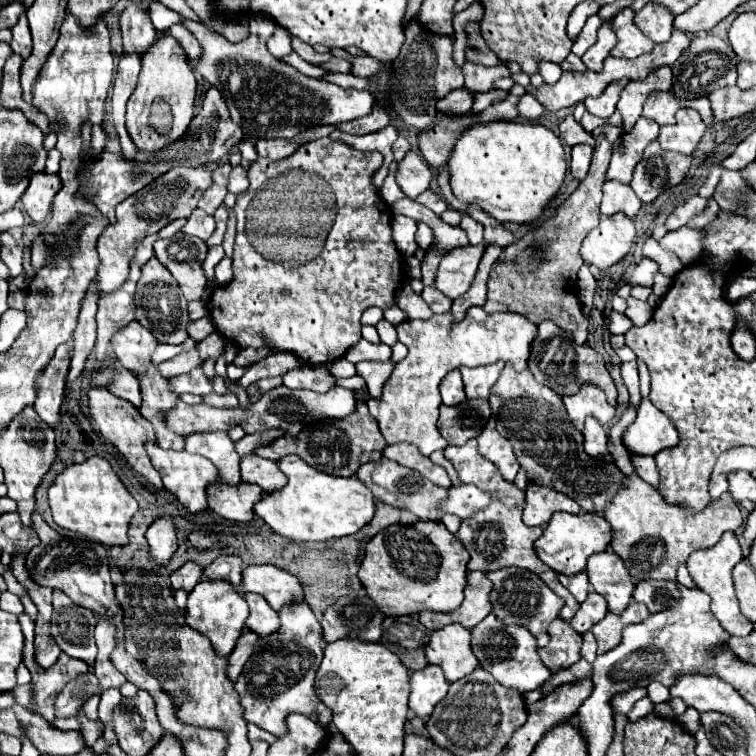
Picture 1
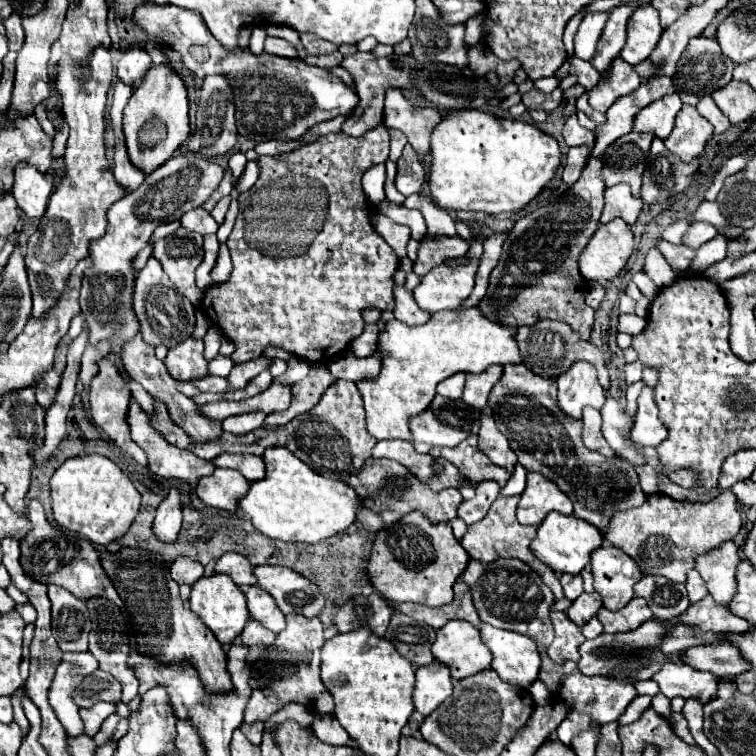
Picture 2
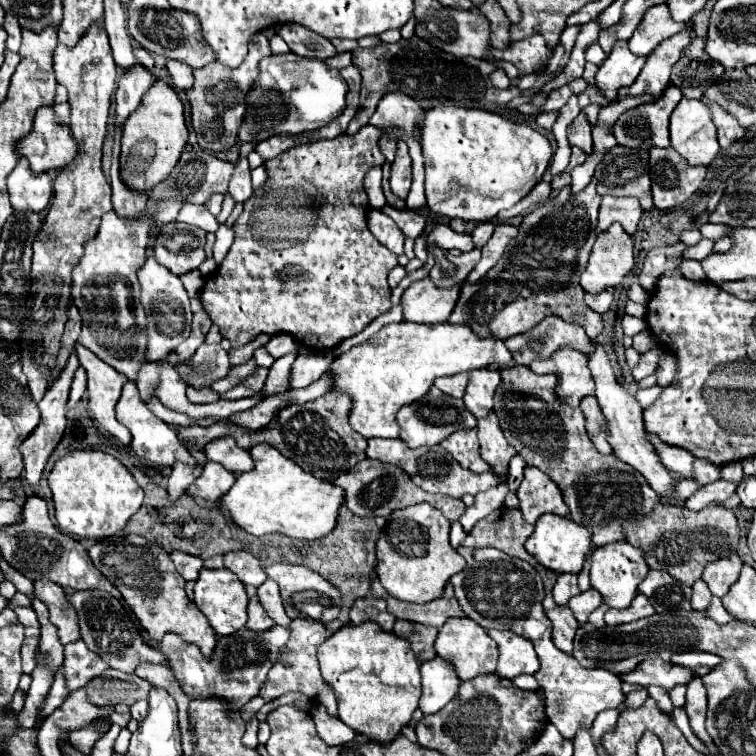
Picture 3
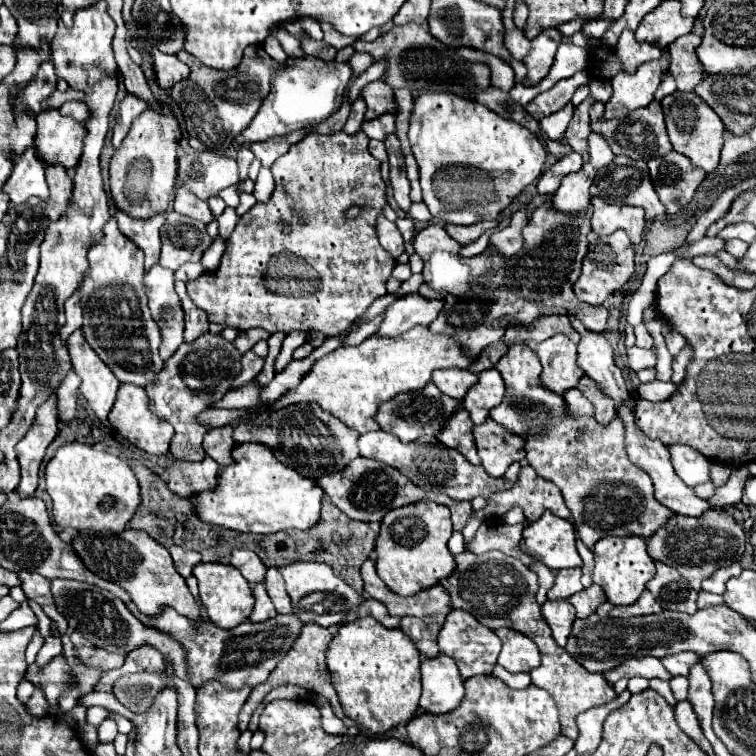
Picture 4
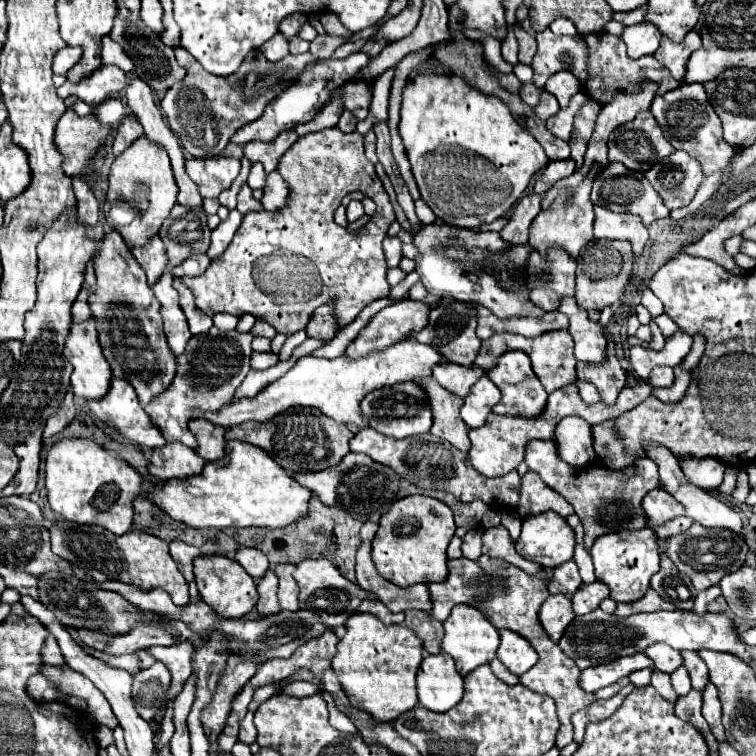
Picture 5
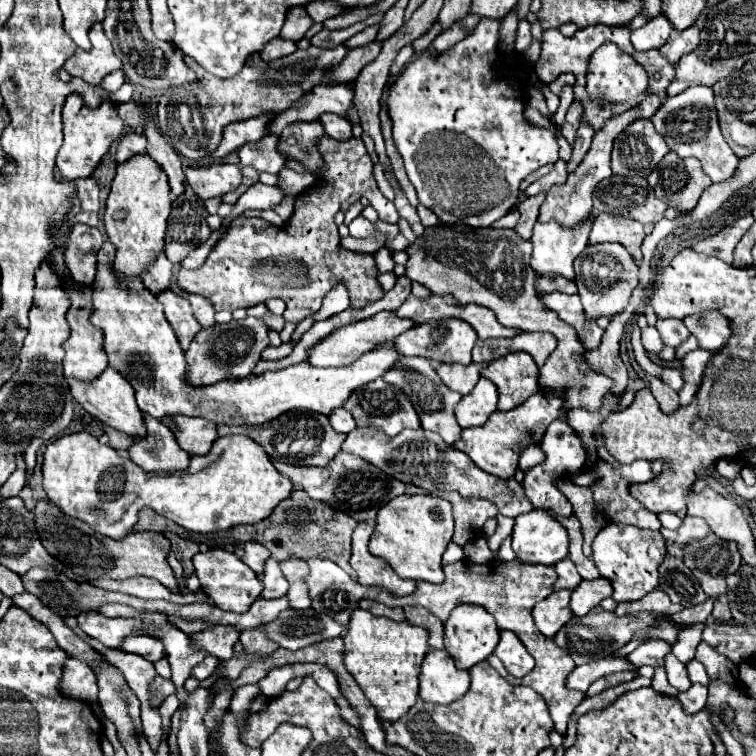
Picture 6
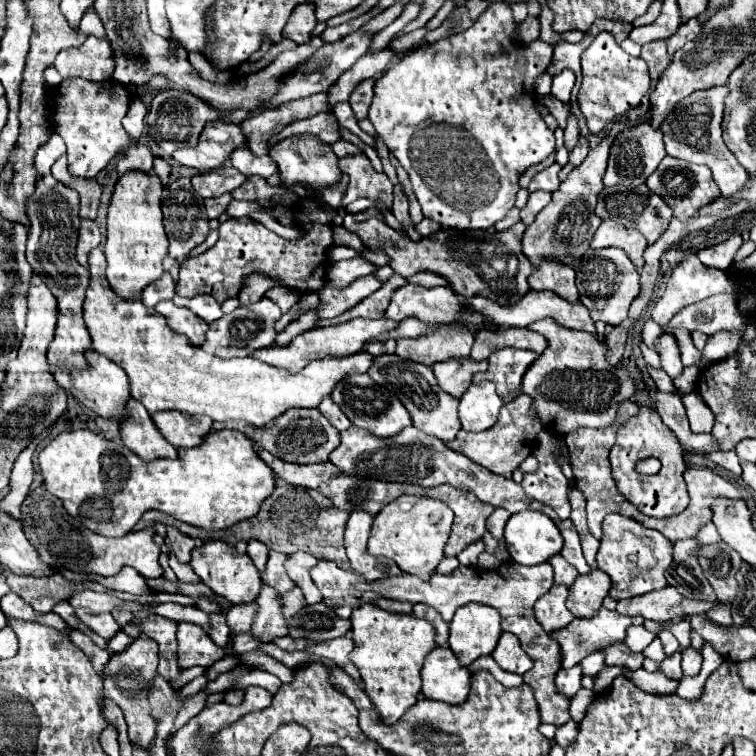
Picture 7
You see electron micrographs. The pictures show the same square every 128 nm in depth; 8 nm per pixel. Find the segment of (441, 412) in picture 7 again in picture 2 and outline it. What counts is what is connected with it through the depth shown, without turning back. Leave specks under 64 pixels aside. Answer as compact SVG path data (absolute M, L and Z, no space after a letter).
M470 436L456 448L436 448L436 450L440 456L450 460L468 480L496 480L500 486L504 486L510 474L504 472L500 466L492 464L488 456L478 450L476 442L478 438Z

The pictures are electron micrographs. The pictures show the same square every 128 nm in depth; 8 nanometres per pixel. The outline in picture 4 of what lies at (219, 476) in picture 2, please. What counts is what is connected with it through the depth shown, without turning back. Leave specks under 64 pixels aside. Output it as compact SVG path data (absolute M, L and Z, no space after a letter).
M168 454L168 460L170 460L168 486L178 496L188 498L216 488L220 464L216 464L210 456L206 456L206 460L202 460L200 464L180 464L178 460L172 460L170 454Z

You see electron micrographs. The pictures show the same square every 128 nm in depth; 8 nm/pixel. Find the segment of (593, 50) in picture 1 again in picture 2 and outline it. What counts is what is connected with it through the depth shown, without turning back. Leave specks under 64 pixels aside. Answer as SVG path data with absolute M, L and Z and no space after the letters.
M642 2L626 4L626 6L620 6L620 8L614 8L612 12L608 12L604 32L602 32L602 36L598 40L594 56L590 58L590 64L598 72L604 72L612 64L612 60L620 54L620 48L624 48L624 22L632 14L632 10L636 6L640 6L640 4Z

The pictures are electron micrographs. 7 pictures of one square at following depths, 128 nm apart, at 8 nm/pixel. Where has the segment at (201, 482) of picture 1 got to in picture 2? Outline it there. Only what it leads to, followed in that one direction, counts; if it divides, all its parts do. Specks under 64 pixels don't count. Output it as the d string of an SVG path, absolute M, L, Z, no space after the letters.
M132 400L132 404L130 404L130 410L128 410L128 424L130 424L130 430L132 430L132 440L148 454L150 472L152 472L152 474L162 476L162 478L166 478L166 480L180 480L180 482L186 482L192 490L196 490L198 480L204 478L204 476L210 476L210 474L216 470L216 466L214 466L212 462L198 458L194 452L190 452L190 450L184 452L184 450L180 450L180 448L168 444L168 442L152 428L152 424L150 424L150 420L148 420L148 414L144 414L144 412L140 410L140 406L136 404L136 400Z

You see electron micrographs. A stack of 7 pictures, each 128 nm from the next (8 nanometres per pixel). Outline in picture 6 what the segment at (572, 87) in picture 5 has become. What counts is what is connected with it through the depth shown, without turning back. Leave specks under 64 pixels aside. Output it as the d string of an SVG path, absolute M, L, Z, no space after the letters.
M570 86L564 87L559 98L560 104L556 110L556 114L554 114L554 122L556 122L558 126L564 122L564 116L566 116L567 110L574 100L573 88Z

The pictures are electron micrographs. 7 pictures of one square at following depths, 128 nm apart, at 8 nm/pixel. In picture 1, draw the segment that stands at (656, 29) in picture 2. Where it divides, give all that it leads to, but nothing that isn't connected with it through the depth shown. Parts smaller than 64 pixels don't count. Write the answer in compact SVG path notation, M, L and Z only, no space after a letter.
M624 8L612 18L610 26L612 26L612 32L616 34L616 44L610 50L610 56L638 58L644 52L650 52L650 48L654 48L652 40L646 40L646 36L642 36L642 32L634 26L632 16L634 12L630 8Z

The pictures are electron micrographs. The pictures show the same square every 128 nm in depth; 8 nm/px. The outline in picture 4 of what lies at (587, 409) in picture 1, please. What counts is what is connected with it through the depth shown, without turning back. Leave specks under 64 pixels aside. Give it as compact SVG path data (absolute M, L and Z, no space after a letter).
M552 336L544 344L528 344L542 364L542 382L556 394L564 394L576 388L584 372L576 364L578 346L568 336Z

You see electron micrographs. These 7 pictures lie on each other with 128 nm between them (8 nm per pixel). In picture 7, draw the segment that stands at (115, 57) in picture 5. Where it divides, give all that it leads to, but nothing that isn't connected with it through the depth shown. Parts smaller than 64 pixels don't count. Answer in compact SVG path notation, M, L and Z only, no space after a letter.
M88 36L80 48L64 50L56 56L56 70L62 78L88 78L104 82L112 78L112 46L106 38Z

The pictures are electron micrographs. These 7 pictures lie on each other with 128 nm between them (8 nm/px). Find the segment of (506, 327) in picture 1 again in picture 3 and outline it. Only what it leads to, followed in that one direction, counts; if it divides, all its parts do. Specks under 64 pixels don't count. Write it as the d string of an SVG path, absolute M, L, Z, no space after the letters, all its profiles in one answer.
M400 322L400 324L388 324L380 332L376 332L368 342L362 342L348 350L346 354L334 358L332 372L334 372L334 388L340 388L342 392L348 392L352 396L352 414L350 424L352 428L362 434L364 438L398 438L400 426L396 424L396 414L402 406L412 404L420 400L424 394L428 394L430 386L440 376L452 376L460 372L480 370L488 366L506 366L512 362L512 354L506 348L504 340L500 338L480 338L472 332L468 324L450 324L450 322L438 322L438 324L414 324L414 322Z

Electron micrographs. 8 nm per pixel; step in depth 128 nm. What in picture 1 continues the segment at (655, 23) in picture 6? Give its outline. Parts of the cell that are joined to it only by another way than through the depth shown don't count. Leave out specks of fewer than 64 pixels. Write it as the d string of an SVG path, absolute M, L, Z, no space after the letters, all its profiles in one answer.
M612 82L604 94L600 94L598 98L588 98L584 100L586 104L586 110L594 116L600 116L600 118L610 118L616 110L616 102L618 102L618 96L620 92L624 90L624 82Z

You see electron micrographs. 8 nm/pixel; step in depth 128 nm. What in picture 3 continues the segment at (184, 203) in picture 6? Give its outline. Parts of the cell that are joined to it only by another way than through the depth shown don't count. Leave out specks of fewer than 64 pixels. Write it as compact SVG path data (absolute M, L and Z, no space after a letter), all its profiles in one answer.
M170 222L162 226L162 234L156 238L154 256L172 274L180 276L196 270L204 262L206 232L186 226L182 222Z

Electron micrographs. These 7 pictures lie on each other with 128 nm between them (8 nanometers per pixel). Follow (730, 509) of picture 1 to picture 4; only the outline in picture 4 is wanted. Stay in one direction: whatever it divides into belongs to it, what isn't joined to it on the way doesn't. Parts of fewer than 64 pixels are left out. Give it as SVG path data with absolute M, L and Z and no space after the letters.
M708 510L698 518L674 514L668 520L668 524L662 524L650 538L646 538L646 544L648 544L648 554L652 556L652 560L660 560L676 568L678 574L686 578L694 590L700 590L700 582L712 576L716 568L720 568L722 564L732 564L740 560L740 556L744 554L746 538L742 528L736 524L736 520L728 512Z

